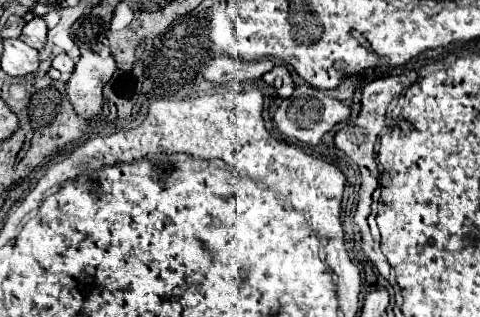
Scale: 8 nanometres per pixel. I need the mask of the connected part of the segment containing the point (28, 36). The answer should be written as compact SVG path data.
M34 17L30 23L24 25L20 39L26 45L34 47L34 49L42 49L44 43L46 43L46 31L48 31L48 27L46 27L44 19L42 17Z

